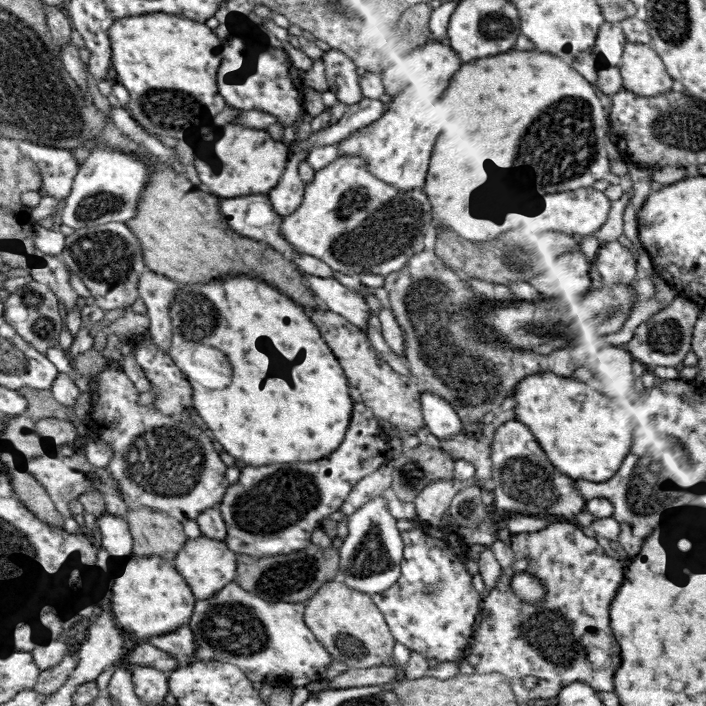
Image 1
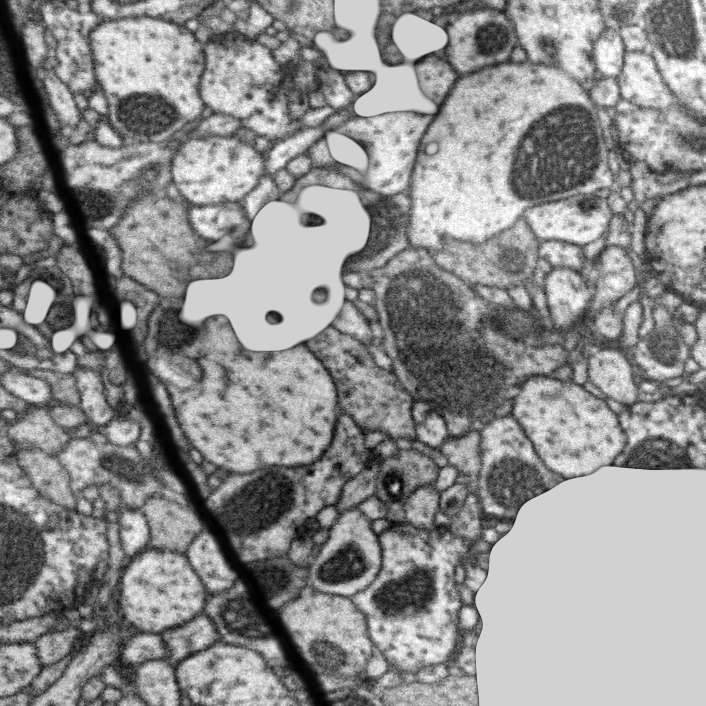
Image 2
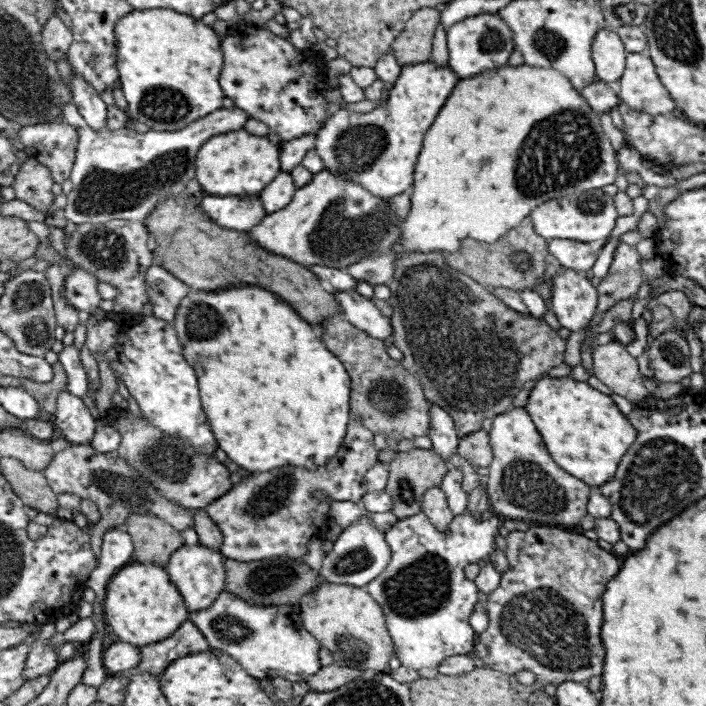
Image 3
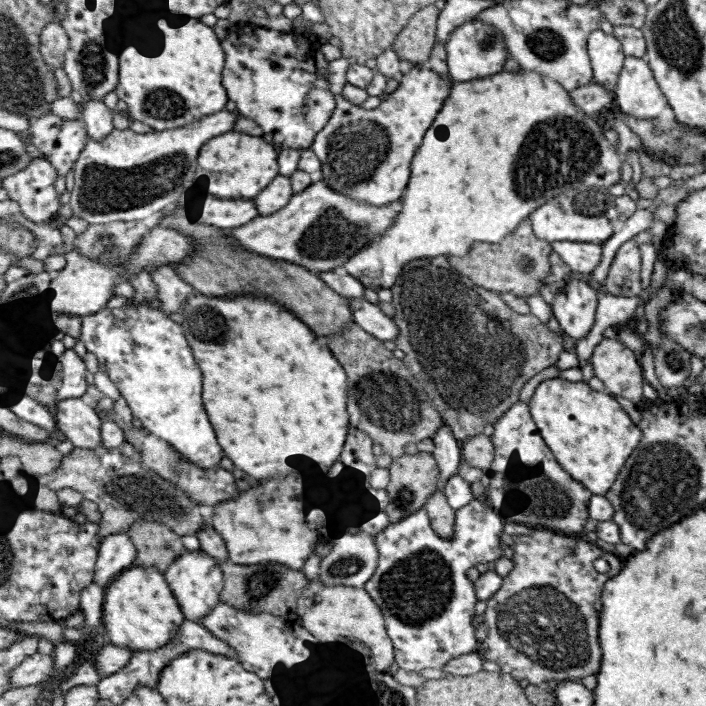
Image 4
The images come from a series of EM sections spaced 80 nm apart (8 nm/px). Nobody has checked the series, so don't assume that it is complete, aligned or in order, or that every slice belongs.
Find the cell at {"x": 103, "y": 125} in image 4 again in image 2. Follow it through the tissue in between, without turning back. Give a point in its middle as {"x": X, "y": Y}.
{"x": 60, "y": 99}

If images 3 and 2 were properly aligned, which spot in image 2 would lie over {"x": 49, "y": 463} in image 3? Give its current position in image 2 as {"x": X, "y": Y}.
{"x": 70, "y": 453}

